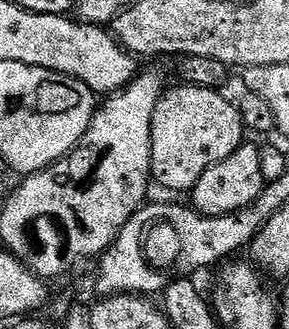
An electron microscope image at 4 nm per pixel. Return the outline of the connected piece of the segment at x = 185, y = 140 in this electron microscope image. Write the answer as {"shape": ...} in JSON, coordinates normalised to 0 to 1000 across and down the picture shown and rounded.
{"shape":[[[616,258],[567,274],[522,383],[522,541],[578,581],[654,587],[696,526],[792,477],[848,432],[824,322],[737,264]]]}

